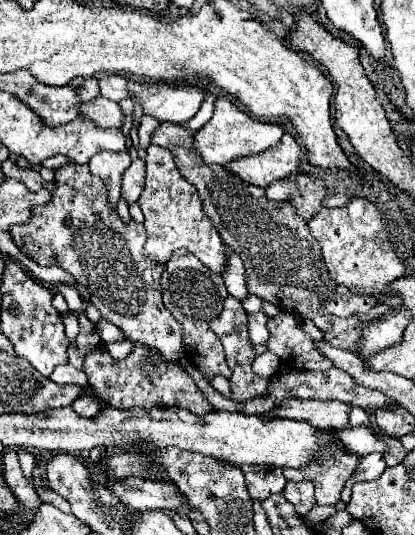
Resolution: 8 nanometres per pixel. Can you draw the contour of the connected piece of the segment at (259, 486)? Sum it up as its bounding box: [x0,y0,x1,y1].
[241,465,287,499]

